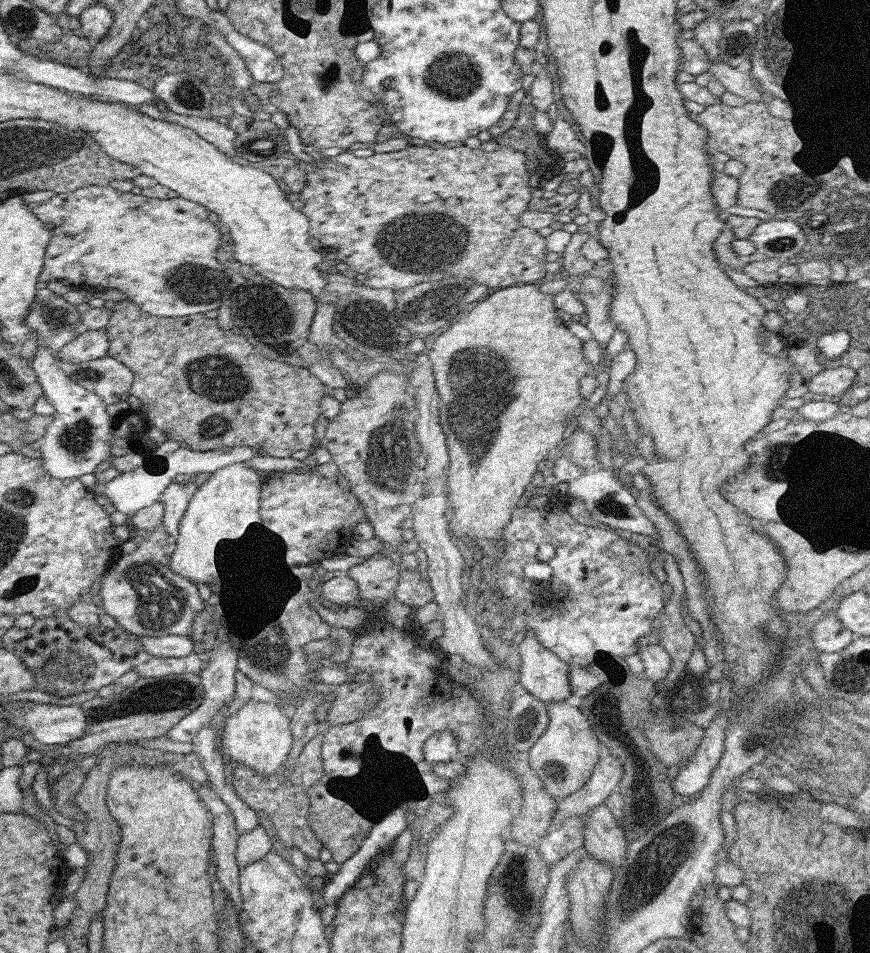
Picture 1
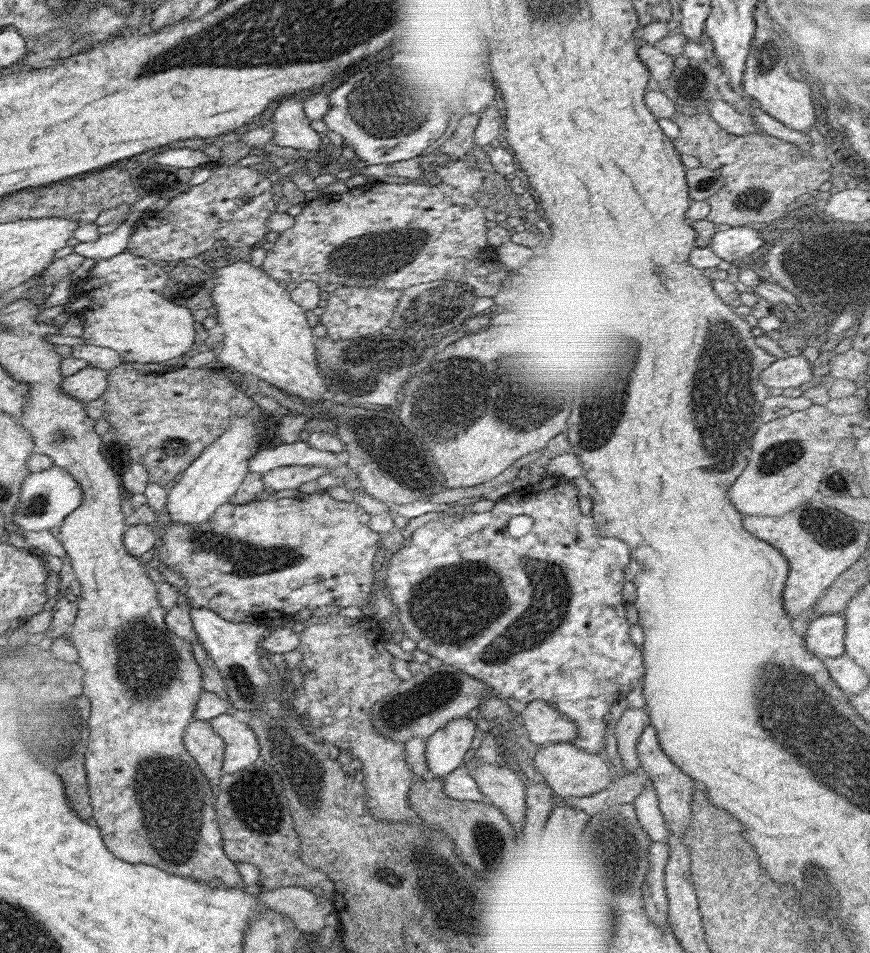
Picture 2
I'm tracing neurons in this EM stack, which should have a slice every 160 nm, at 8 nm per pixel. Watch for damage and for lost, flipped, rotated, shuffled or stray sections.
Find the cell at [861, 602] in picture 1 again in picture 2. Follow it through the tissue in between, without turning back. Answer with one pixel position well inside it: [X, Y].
[825, 638]

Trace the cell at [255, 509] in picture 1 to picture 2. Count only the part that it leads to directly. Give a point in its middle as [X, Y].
[219, 472]

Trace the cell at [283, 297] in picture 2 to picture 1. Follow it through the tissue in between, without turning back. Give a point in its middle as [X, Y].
[273, 238]

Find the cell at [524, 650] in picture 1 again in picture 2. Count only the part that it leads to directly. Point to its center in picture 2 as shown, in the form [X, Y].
[544, 724]

